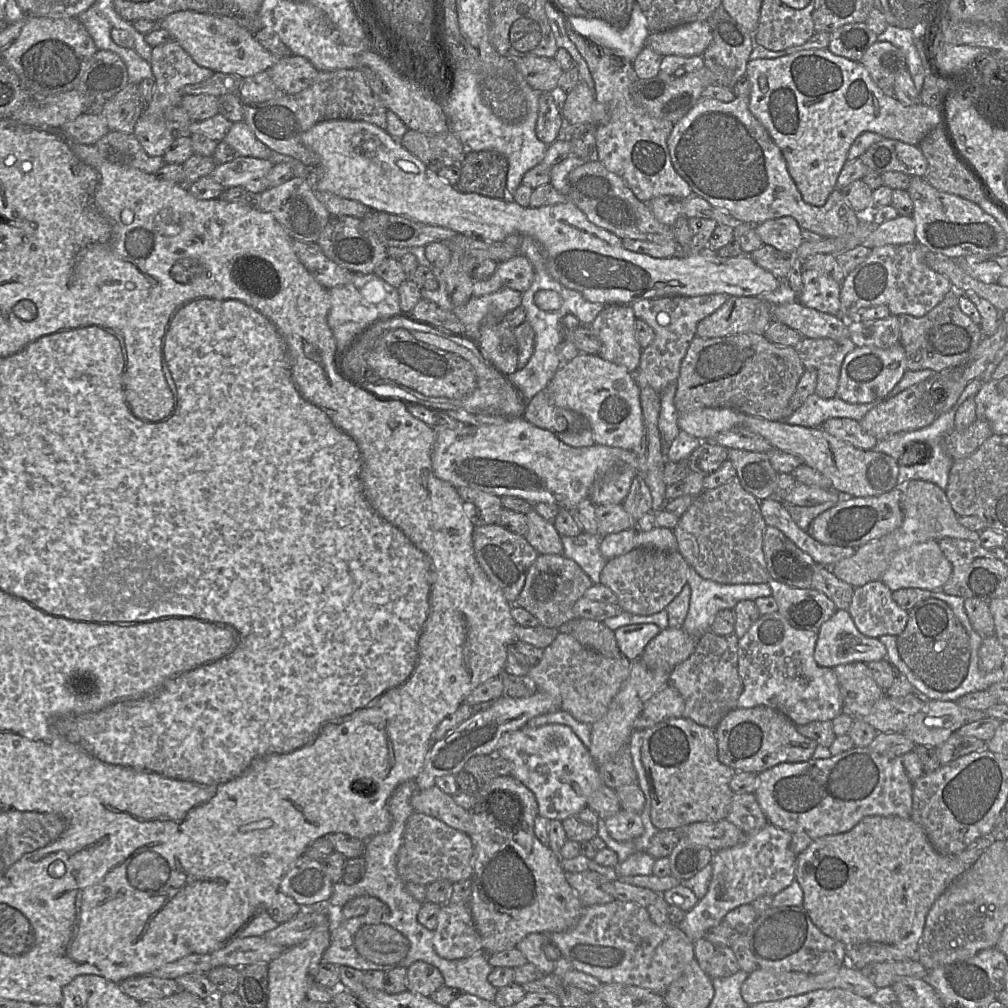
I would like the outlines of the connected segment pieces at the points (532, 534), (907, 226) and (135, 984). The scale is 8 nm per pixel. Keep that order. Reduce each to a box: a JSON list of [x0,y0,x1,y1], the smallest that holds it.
[[526,508,563,555],[862,215,916,249],[118,975,180,1002]]

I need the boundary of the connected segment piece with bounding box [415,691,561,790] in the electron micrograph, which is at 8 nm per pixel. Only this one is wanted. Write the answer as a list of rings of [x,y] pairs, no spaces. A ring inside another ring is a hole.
[[[536,692],[526,698],[512,698],[503,695],[476,712],[460,724],[454,731],[440,740],[432,742],[425,764],[415,781],[418,790],[428,789],[435,785],[436,779],[444,775],[457,775],[464,770],[466,762],[473,756],[494,755],[501,737],[508,732],[523,728],[539,715],[560,711],[560,702],[545,692]]]

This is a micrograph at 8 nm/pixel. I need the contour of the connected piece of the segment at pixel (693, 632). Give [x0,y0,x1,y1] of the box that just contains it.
[682,567,771,640]

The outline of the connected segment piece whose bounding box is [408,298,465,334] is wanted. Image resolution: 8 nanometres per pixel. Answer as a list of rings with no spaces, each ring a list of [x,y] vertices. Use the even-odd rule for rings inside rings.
[[[421,298],[408,315],[438,330],[448,330],[454,334],[465,333],[464,325],[452,311],[444,310],[427,299]]]

